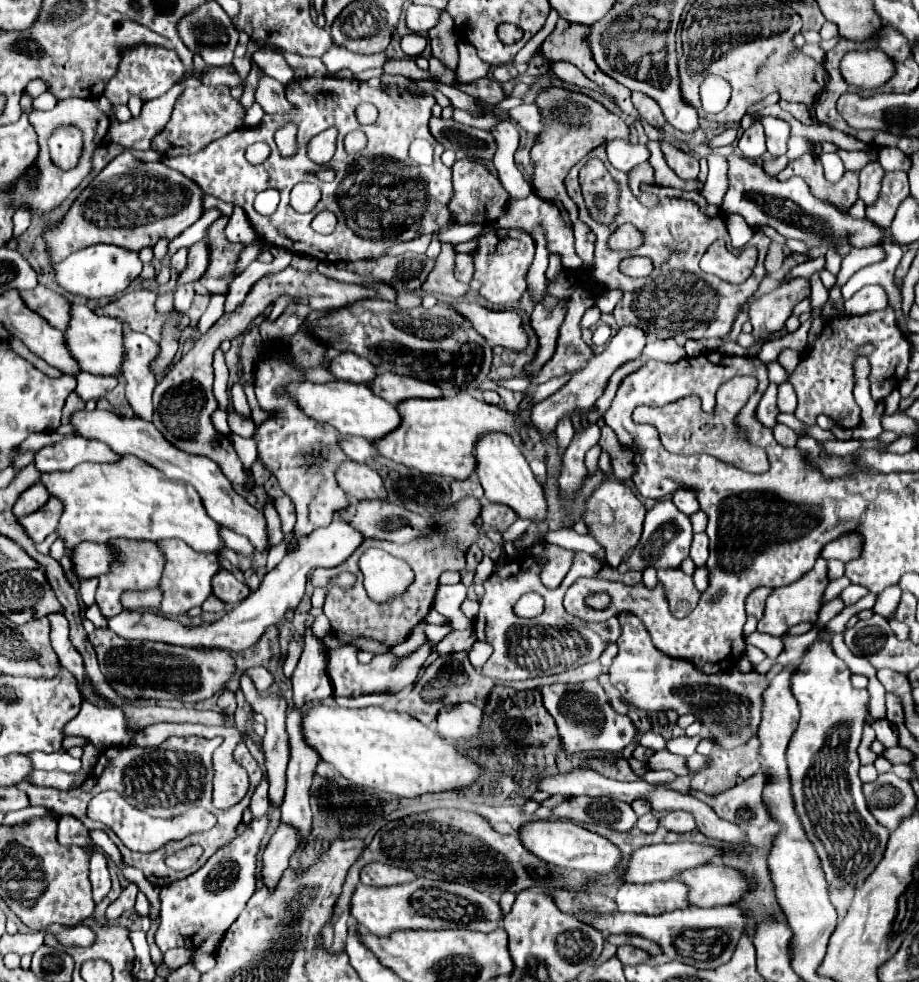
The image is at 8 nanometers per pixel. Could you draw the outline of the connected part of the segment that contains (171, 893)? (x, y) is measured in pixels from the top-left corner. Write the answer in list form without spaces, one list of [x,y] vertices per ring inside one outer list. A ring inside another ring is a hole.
[[[268,815],[252,819],[244,827],[242,835],[220,847],[196,873],[162,887],[158,929],[154,933],[154,941],[160,951],[174,947],[186,947],[194,951],[210,935],[228,931],[256,891],[256,855],[262,847],[262,837],[268,829],[268,823]]]

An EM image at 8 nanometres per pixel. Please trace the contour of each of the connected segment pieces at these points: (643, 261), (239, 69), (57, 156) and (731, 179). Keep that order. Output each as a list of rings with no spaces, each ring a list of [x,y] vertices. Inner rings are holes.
[[[626,257],[620,261],[620,271],[628,277],[646,277],[654,269],[650,257]]]
[[[244,55],[242,59],[234,59],[234,69],[236,69],[236,73],[242,77],[242,81],[246,82],[248,77],[248,73],[250,73],[250,69],[252,69],[252,63],[250,63],[250,59],[248,59],[248,55]]]
[[[74,127],[58,129],[58,133],[52,135],[52,139],[50,139],[52,159],[62,169],[70,169],[70,167],[74,167],[78,163],[80,149],[82,149],[80,131],[74,129]]]
[[[728,155],[728,191],[724,193],[722,213],[742,215],[750,225],[774,227],[780,235],[802,239],[812,247],[812,255],[824,255],[828,247],[836,245],[840,255],[846,255],[852,247],[876,245],[882,241],[884,231],[872,225],[868,219],[852,219],[848,213],[840,213],[834,205],[816,199],[808,185],[800,177],[790,181],[778,181],[762,171],[760,165],[738,155]]]

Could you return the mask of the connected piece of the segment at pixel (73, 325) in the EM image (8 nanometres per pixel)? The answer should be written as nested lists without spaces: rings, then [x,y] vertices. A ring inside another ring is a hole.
[[[72,305],[72,321],[68,325],[68,331],[64,333],[68,347],[74,355],[74,359],[80,363],[82,371],[88,371],[92,375],[114,375],[122,377],[122,363],[124,363],[124,325],[106,315],[96,315],[86,305]]]

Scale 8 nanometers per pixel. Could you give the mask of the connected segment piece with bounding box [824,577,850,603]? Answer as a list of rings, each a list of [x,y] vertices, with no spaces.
[[[840,577],[840,579],[836,579],[836,581],[830,581],[828,589],[824,591],[824,603],[830,601],[830,599],[834,599],[834,597],[838,597],[848,585],[850,585],[850,579],[848,579],[848,577]]]

